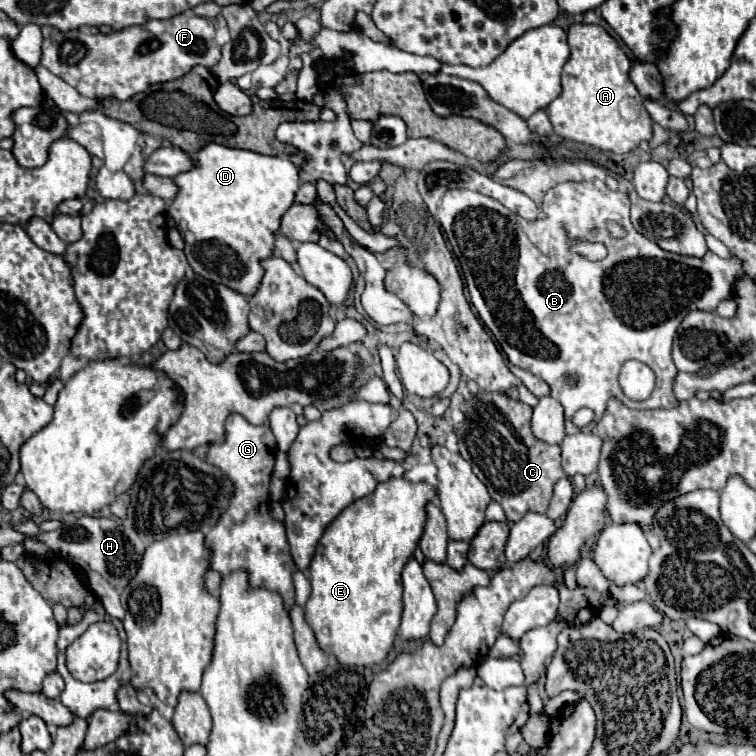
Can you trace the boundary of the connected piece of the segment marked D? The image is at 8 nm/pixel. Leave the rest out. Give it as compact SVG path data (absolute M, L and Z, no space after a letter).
M215 142L191 154L191 160L195 166L173 178L179 192L171 200L167 216L185 238L185 256L199 276L251 296L263 278L259 262L271 256L281 214L295 200L299 170L285 156L267 156Z

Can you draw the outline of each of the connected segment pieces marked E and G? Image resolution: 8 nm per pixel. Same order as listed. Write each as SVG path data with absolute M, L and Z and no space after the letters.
M403 476L391 478L379 488L349 504L325 530L317 544L317 552L309 566L311 596L305 604L305 620L315 632L319 648L335 656L343 666L375 666L381 664L395 640L401 622L401 570L413 556L413 550L423 534L425 504L435 496L427 482L409 482Z
M229 414L225 422L225 440L213 442L209 446L207 462L231 478L233 496L229 500L229 508L219 516L217 524L209 530L205 540L213 550L213 570L229 574L233 570L245 568L249 572L251 588L265 586L279 592L283 596L285 608L291 610L291 604L295 602L295 562L289 552L283 522L273 520L269 512L269 480L275 466L275 446L277 442L269 424L253 426L241 414Z

